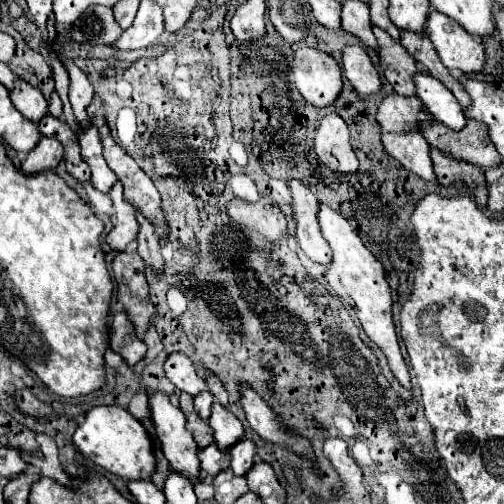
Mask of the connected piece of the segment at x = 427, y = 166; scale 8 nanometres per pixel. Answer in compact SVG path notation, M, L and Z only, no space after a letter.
M408 132L408 134L382 134L382 144L384 150L394 156L406 170L414 172L416 176L436 184L436 174L432 170L432 160L430 160L430 146L424 140L420 132Z

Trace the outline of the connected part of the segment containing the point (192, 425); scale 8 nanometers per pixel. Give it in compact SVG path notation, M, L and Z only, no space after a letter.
M180 394L180 410L184 412L184 416L186 416L186 420L188 420L188 430L194 434L194 440L198 442L198 446L200 448L206 448L208 444L212 444L214 442L214 438L212 438L212 428L210 428L210 424L208 422L204 422L198 414L196 414L196 410L194 410L194 406L192 406L192 396L188 396L188 394Z

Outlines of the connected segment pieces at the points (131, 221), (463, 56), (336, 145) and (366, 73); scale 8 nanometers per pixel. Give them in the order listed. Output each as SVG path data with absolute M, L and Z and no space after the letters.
M114 184L114 188L110 190L110 198L114 202L114 210L116 210L116 224L112 228L112 232L108 232L106 242L114 252L124 250L132 240L136 240L138 236L138 222L136 222L136 210L132 210L132 206L124 200L122 194L122 184Z
M432 10L426 24L428 38L432 40L434 48L440 52L442 64L452 72L462 74L478 74L486 64L484 44L464 32L460 24L452 18Z
M336 112L324 116L322 124L318 126L314 150L332 172L354 174L358 170L358 158L350 146L348 126Z
M352 44L342 52L342 68L358 94L376 94L382 90L380 72L374 68L366 48Z

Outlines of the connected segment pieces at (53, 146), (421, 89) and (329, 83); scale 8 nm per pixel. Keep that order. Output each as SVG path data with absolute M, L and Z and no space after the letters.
M40 138L34 150L30 150L22 160L24 174L38 174L46 170L54 170L64 156L64 148L56 138Z
M420 72L414 76L416 88L418 88L418 98L424 102L428 112L442 124L446 124L452 130L460 130L466 124L466 116L454 98L454 94L440 84L436 78L432 78L426 72Z
M300 48L292 62L294 86L306 102L324 108L334 104L342 92L342 70L338 62L314 48Z

